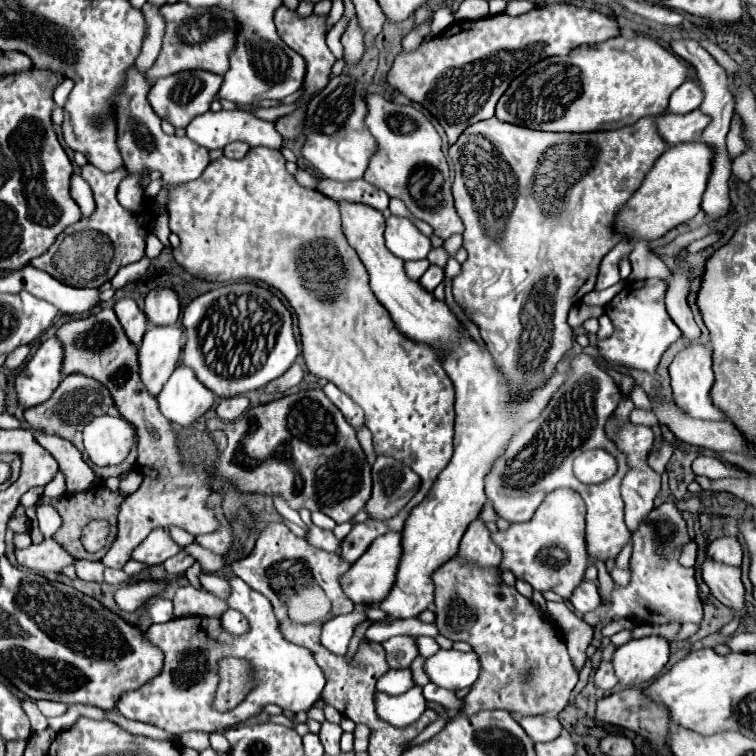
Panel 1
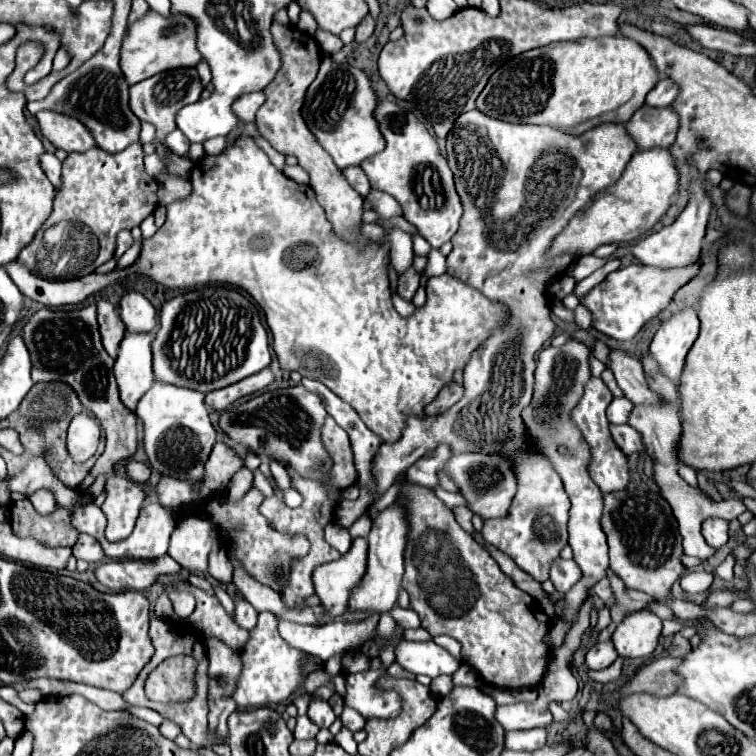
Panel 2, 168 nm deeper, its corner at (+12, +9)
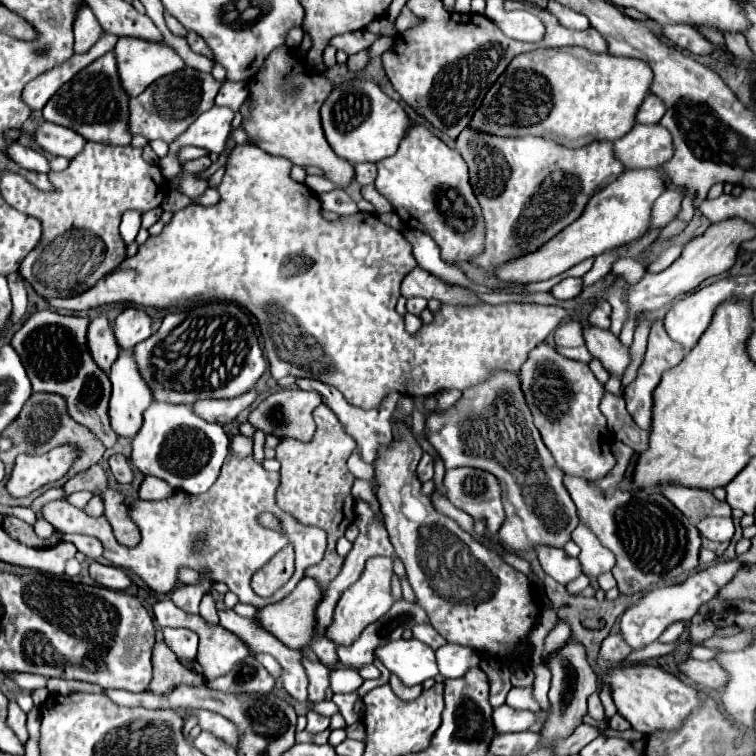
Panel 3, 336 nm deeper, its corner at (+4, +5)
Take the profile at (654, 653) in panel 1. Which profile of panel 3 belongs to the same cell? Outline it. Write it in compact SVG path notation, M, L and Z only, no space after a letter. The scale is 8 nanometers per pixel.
M730 560L730 562L722 562L722 564L716 564L716 566L710 566L694 576L690 576L686 582L682 584L676 584L676 586L664 586L664 588L656 588L656 590L650 590L638 604L634 604L632 608L628 608L622 618L620 618L620 632L622 632L622 638L626 640L626 644L632 648L632 650L642 650L644 646L652 644L658 640L658 636L670 626L674 624L676 620L686 620L686 618L692 618L698 608L712 600L720 588L724 588L734 576L736 572L742 568L742 562L740 560Z

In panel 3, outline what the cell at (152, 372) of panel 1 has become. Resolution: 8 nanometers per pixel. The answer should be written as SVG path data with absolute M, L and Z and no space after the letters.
M122 350L110 370L110 420L118 436L134 436L142 426L142 412L150 406L152 390L142 378L132 350Z

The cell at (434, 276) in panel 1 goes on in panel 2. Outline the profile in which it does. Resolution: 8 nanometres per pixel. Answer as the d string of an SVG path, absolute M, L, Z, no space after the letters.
M410 268L406 270L400 278L398 278L398 294L404 298L404 300L412 300L412 296L416 294L418 290L418 284L420 284L420 274Z

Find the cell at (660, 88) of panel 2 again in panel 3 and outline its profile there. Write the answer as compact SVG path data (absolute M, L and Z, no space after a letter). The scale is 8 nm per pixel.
M650 96L648 100L642 102L640 106L640 114L638 114L638 124L656 124L662 120L662 116L666 114L666 106L658 96Z

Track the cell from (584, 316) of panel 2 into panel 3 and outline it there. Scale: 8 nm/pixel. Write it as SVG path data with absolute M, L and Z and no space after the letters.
M598 302L596 308L590 312L588 320L592 326L608 330L610 328L610 306L608 306L608 302Z

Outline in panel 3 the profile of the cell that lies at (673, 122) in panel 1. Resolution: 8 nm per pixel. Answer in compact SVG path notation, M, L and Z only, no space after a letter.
M638 124L614 142L616 156L630 168L656 168L672 158L672 134L662 124Z

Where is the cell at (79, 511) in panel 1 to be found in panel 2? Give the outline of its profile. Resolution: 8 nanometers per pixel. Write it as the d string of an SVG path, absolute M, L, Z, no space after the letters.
M30 500L12 502L8 510L8 522L12 532L20 538L36 538L46 546L74 546L76 528L70 524L70 514L64 508L56 508L50 516L40 516L32 508Z

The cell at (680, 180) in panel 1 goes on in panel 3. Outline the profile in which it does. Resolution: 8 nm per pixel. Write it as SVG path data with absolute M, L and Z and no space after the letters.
M636 168L626 170L616 182L594 194L584 210L584 214L566 226L556 238L546 242L542 250L536 250L524 258L506 262L504 266L494 268L494 274L500 280L514 280L514 282L542 282L552 276L566 272L568 268L576 266L586 258L594 258L602 252L614 250L624 246L640 236L646 234L652 220L652 206L656 198L666 190L662 172L656 168Z

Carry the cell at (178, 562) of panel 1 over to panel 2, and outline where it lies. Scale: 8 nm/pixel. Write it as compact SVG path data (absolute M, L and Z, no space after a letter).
M168 554L154 562L140 560L122 560L122 562L104 562L96 566L94 576L100 584L108 586L112 592L120 590L144 590L156 582L160 574L176 574L180 564Z

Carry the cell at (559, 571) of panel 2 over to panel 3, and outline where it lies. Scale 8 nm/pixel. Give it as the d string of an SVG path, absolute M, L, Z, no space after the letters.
M540 548L540 550L536 550L536 554L538 554L538 560L540 560L544 572L564 586L582 574L578 558L570 558L560 548Z

